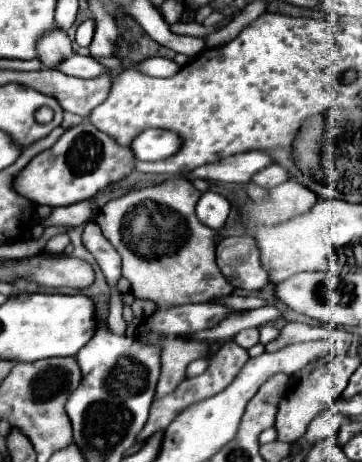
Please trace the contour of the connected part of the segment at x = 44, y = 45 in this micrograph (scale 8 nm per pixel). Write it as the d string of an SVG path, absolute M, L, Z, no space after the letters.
M55 29L55 31L49 31L49 35L43 35L41 43L37 43L37 53L45 67L57 69L65 59L73 55L73 49L67 33Z

